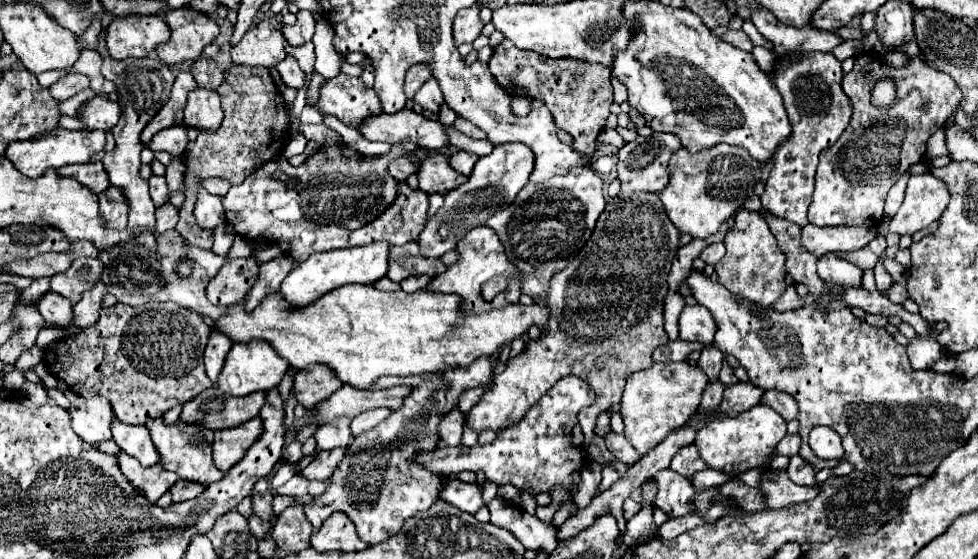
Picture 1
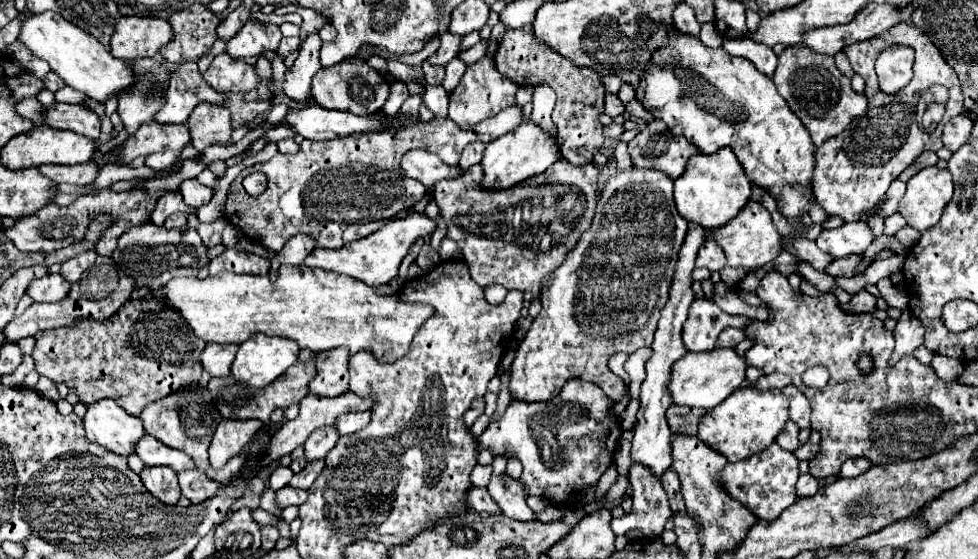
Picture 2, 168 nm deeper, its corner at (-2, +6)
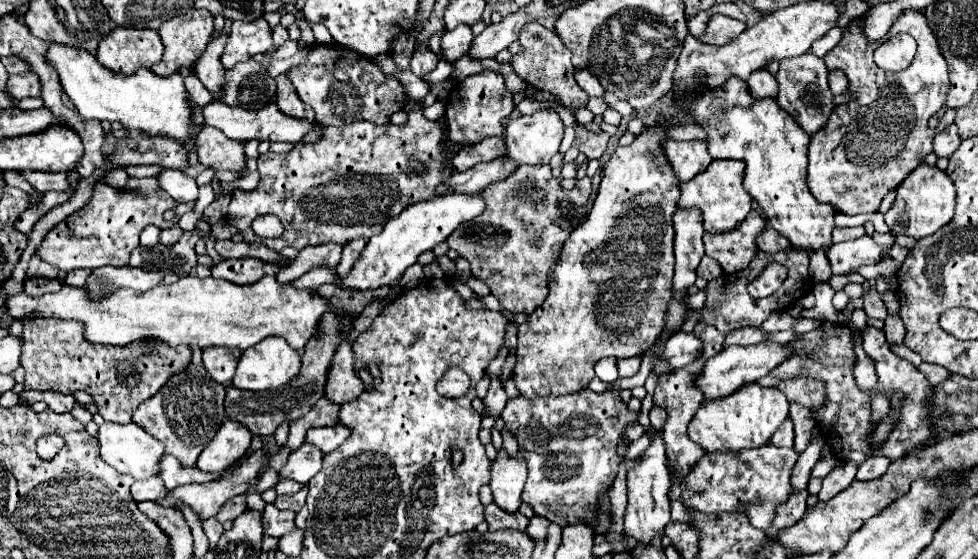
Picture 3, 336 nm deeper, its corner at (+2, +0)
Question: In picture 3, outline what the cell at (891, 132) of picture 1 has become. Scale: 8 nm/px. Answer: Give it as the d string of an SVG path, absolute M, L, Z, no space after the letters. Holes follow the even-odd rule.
M907 10L903 16L895 20L891 26L891 34L907 32L917 40L917 54L913 64L903 70L903 74L887 74L885 78L879 78L879 66L873 62L873 50L879 46L877 42L871 42L863 30L861 24L853 22L843 32L843 40L823 56L825 66L829 70L841 70L845 72L849 80L847 96L853 98L853 102L841 104L835 108L827 120L827 124L811 134L809 142L809 170L807 170L807 186L815 200L833 204L843 214L865 214L865 212L877 212L881 200L891 188L897 188L911 170L915 170L923 158L931 152L931 142L937 130L929 130L927 122L933 114L941 110L945 104L947 92L949 92L949 78L947 78L947 62L939 50L937 38L933 30L927 24L927 18L923 12Z

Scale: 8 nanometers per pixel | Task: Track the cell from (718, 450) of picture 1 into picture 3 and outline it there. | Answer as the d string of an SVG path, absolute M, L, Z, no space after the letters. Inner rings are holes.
M745 384L737 392L721 400L705 400L689 424L689 438L707 452L739 452L745 448L765 446L773 432L789 416L789 402L777 388L763 388L759 384Z

